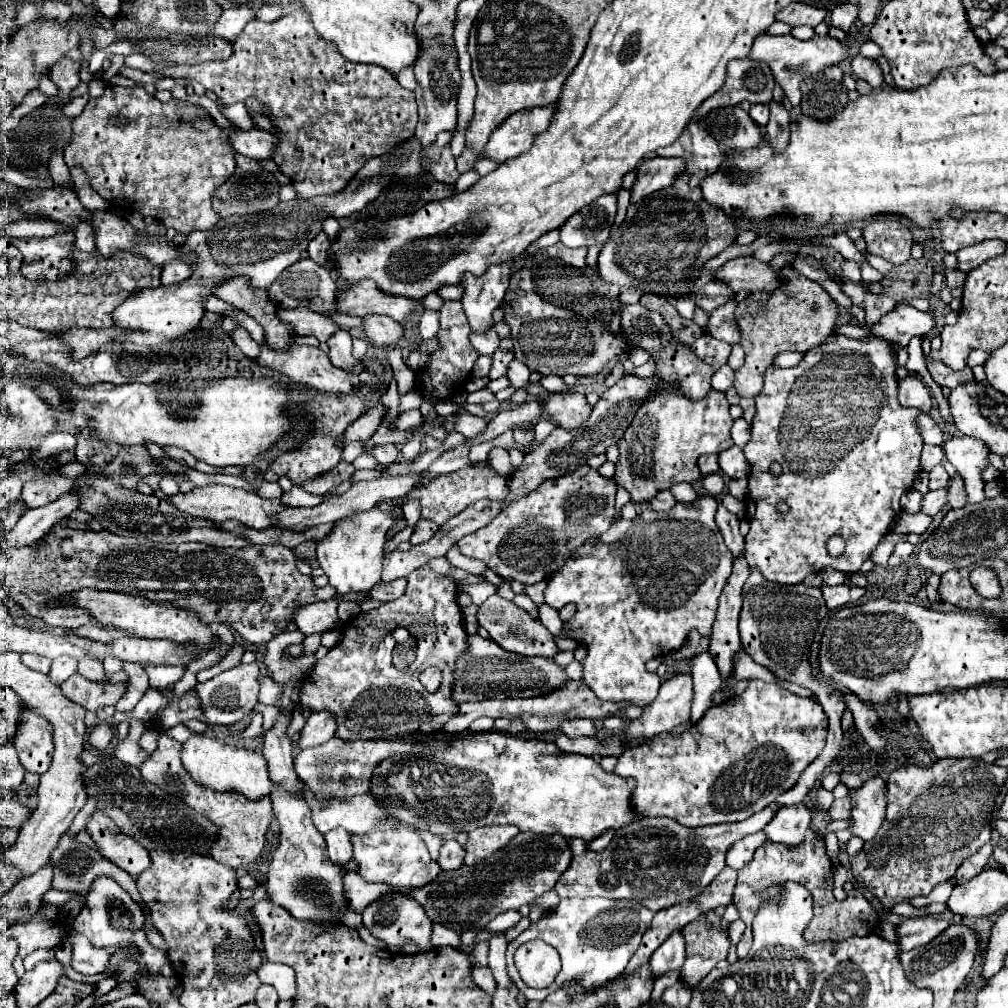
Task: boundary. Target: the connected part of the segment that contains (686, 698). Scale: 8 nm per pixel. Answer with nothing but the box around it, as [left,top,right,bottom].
[623,673,693,739]

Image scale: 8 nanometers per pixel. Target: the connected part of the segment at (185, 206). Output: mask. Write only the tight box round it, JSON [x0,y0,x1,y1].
[65,85,235,235]

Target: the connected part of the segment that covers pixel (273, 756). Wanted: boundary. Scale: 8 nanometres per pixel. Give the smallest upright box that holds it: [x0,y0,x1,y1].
[263,715,299,785]

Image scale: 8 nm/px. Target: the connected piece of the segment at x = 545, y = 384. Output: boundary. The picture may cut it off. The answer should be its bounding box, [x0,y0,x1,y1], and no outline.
[538,375,568,392]

